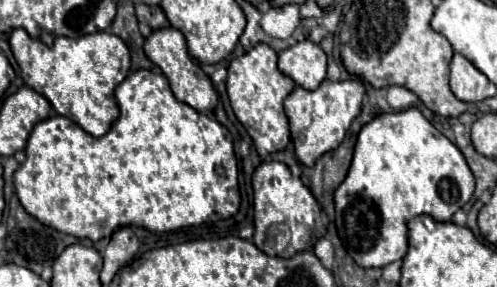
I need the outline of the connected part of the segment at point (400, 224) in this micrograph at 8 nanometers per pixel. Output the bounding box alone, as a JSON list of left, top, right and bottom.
[334,107,474,267]

